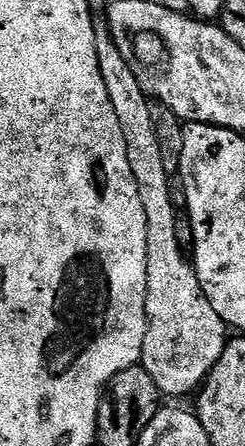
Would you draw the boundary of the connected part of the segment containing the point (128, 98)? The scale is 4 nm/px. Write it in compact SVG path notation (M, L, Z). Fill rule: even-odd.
M96 28L96 55L100 59L100 75L104 75L104 87L108 87L108 99L112 99L120 132L124 134L128 163L136 179L140 204L144 206L144 220L148 222L146 334L140 364L152 375L152 383L156 383L163 398L182 397L185 393L193 394L216 367L220 355L224 355L228 327L216 315L212 303L208 303L191 258L176 239L176 219L180 213L174 210L174 197L170 194L172 174L164 171L164 158L152 124L151 98L142 90L140 79L128 67L124 55L120 55L109 28Z

